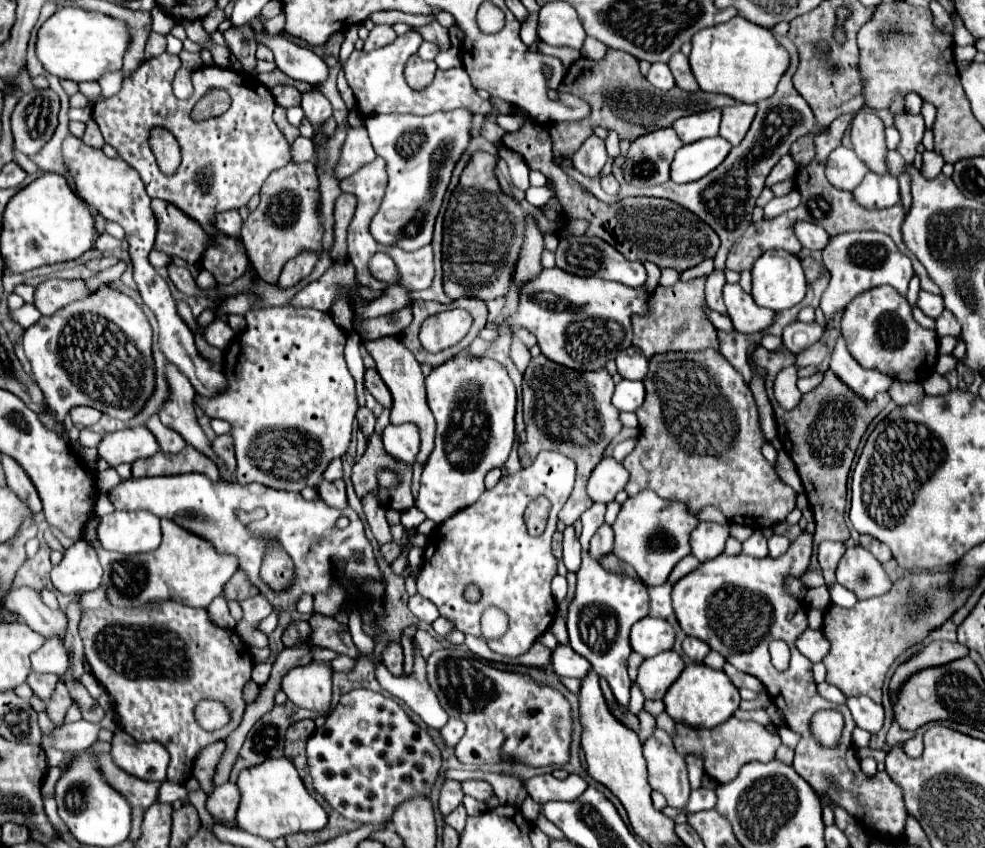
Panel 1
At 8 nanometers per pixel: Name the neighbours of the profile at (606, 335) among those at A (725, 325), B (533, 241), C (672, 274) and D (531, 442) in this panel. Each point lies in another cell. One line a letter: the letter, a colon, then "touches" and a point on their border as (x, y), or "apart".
A: apart
B: touches (530, 279)
C: touches (658, 277)
D: touches (567, 366)

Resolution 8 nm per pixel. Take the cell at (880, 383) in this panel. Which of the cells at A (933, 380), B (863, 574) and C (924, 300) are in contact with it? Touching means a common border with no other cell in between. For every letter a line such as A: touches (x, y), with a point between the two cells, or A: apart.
A: apart
B: apart
C: apart

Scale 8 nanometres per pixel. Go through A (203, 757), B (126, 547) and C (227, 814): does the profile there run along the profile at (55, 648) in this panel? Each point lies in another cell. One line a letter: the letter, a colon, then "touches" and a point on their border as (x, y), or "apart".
A: apart
B: apart
C: apart

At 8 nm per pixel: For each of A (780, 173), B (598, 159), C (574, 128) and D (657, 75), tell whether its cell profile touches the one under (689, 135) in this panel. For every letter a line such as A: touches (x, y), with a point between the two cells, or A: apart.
A: apart
B: apart
C: touches (694, 113)
D: apart

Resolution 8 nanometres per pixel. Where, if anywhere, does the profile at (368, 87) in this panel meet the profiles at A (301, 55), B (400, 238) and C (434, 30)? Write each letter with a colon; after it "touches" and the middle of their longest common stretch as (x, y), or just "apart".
A: apart
B: touches (419, 114)
C: touches (420, 34)

